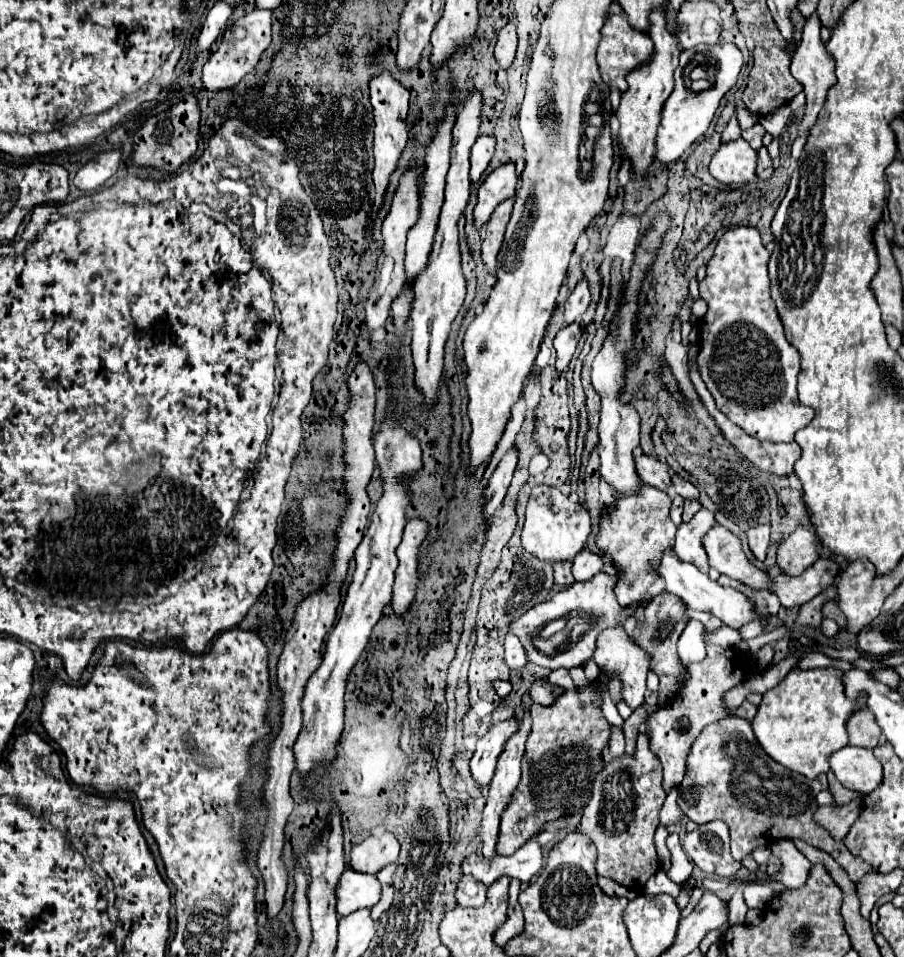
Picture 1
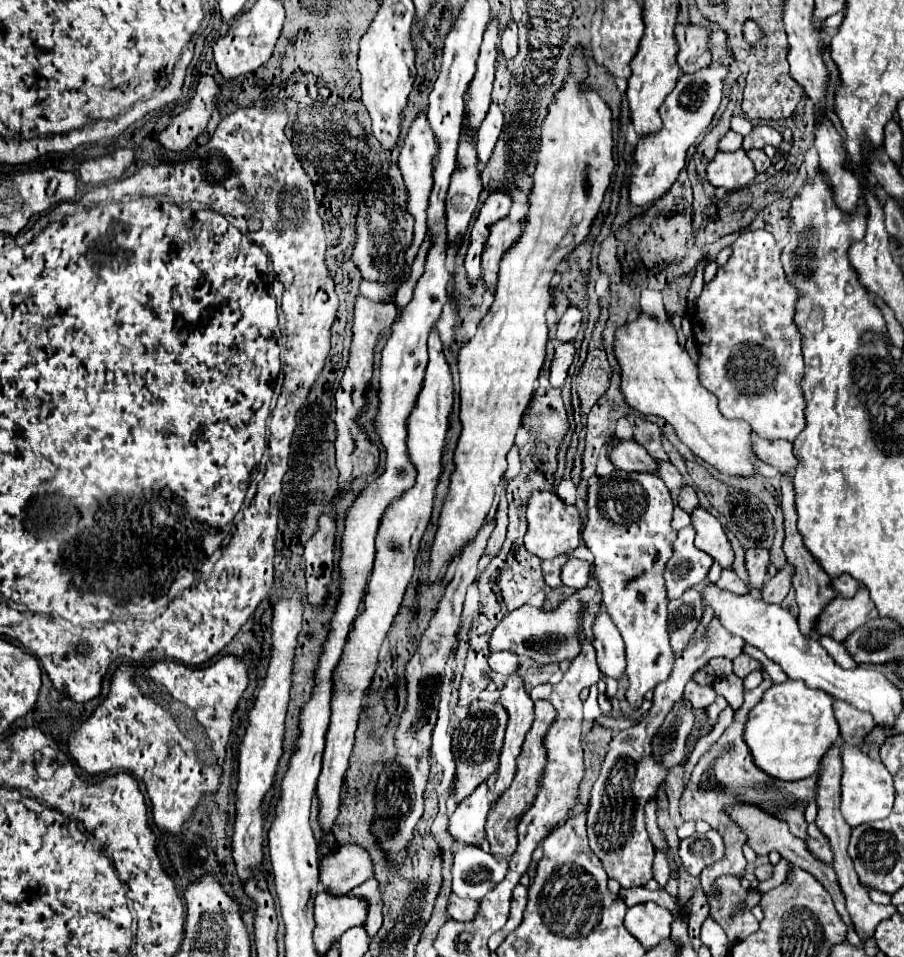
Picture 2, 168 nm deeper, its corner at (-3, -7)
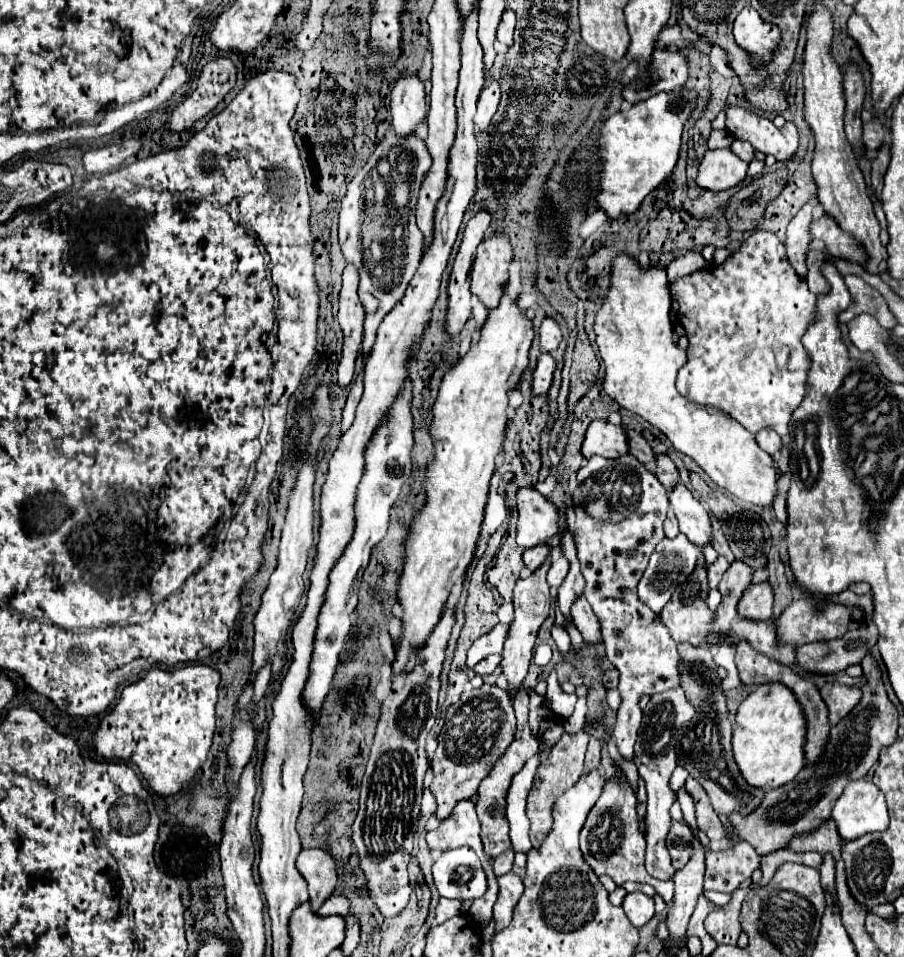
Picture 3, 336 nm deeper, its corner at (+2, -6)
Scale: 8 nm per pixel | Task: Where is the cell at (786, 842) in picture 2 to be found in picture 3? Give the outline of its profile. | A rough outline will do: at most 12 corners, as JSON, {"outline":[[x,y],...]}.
{"outline":[[679,644],[697,708],[679,766],[715,814],[747,816],[765,792],[739,774],[731,720],[707,646]]}

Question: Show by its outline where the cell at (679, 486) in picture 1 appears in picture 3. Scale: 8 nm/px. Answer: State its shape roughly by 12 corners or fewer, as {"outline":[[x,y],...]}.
{"outline":[[627,430],[631,454],[649,468],[655,452],[641,434]]}

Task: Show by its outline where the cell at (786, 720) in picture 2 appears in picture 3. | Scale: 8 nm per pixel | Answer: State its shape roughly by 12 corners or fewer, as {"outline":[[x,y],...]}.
{"outline":[[781,682],[733,724],[743,778],[779,788],[805,766],[807,718]]}

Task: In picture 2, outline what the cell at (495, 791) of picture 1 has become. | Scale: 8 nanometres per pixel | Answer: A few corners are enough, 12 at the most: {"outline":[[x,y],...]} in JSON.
{"outline":[[518,669],[500,689],[510,721],[494,801],[514,779],[516,757],[534,719]]}

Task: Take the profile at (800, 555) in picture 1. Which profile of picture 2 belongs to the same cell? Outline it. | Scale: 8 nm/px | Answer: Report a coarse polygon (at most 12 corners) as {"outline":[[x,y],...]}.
{"outline":[[784,565],[766,579],[764,603],[782,603],[792,581],[792,567]]}

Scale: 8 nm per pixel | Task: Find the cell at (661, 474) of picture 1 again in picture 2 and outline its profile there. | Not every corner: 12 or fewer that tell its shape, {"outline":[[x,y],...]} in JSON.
{"outline":[[618,441],[608,459],[622,471],[658,469],[636,441]]}

